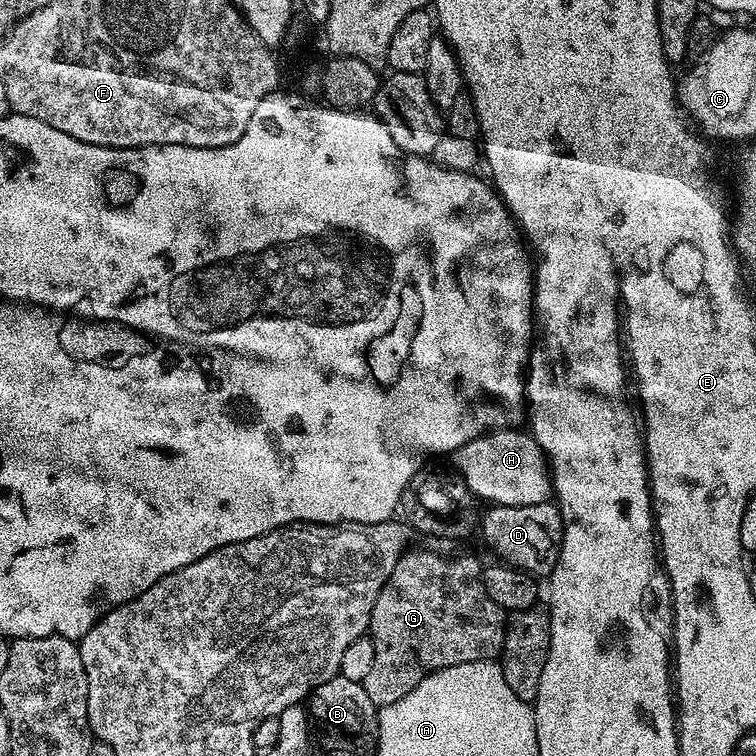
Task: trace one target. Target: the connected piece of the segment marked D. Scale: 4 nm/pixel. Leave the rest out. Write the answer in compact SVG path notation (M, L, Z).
M545 502L534 506L502 506L497 504L487 509L489 512L482 516L478 524L478 532L484 540L497 552L503 563L515 565L524 572L529 572L537 578L549 577L557 559L560 557L560 543L564 537L564 519L560 516L559 507L555 503Z

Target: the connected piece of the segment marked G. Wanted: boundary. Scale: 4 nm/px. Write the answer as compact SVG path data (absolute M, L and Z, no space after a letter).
M414 548L398 558L392 576L382 586L374 602L368 623L367 635L374 642L374 667L362 683L370 702L374 702L377 709L390 706L390 702L398 702L398 698L406 698L406 694L410 694L410 690L414 690L414 686L418 686L429 672L458 666L462 662L496 660L504 646L506 613L496 605L494 598L490 598L490 594L486 594L486 586L481 579L482 564L472 556Z

